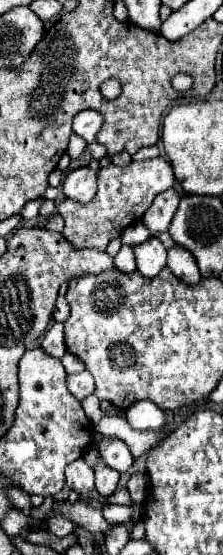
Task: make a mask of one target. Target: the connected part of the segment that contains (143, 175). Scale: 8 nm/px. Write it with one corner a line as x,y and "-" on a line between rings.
162,157
148,159
148,161
132,161
130,165
118,167
108,165
106,169
98,171
98,193
90,203
76,203
72,199
66,199
58,205
58,213
64,217
64,231
62,235
74,245
74,247
94,247
104,251
110,239
116,239
122,235
122,231
140,221
144,211
150,207
152,199
174,185
174,173
170,163
166,163

